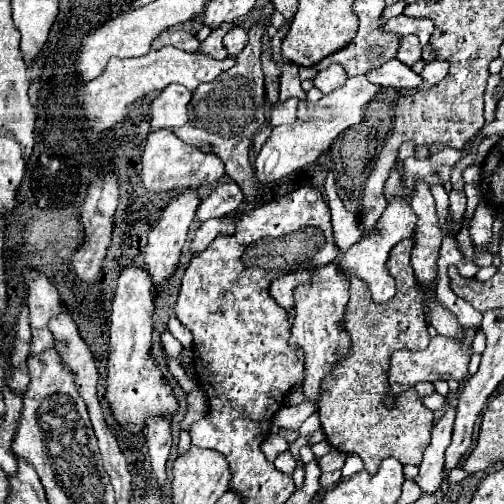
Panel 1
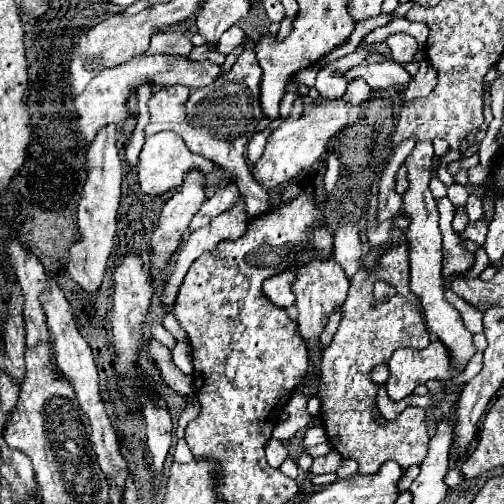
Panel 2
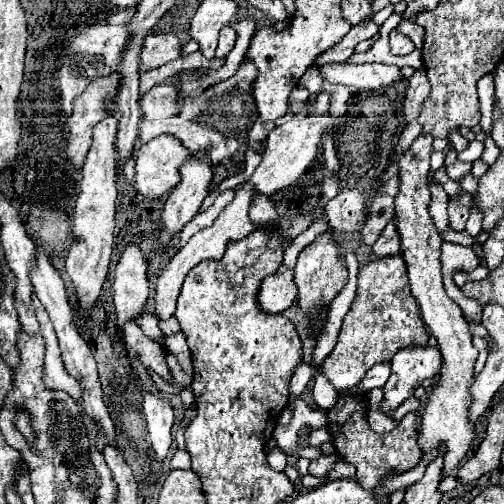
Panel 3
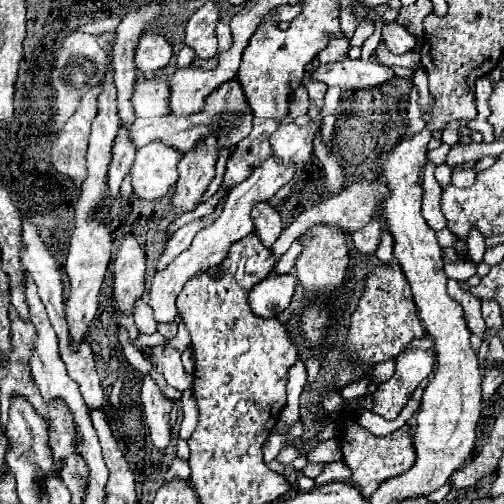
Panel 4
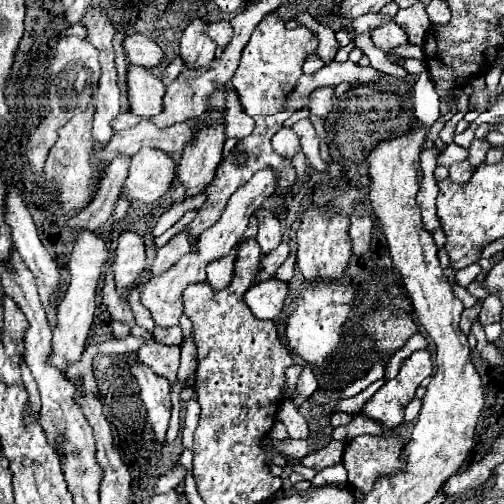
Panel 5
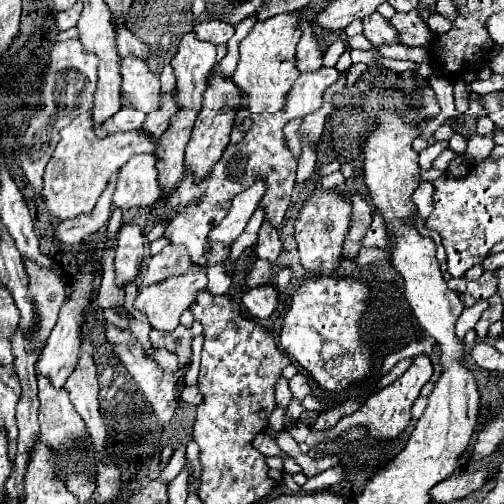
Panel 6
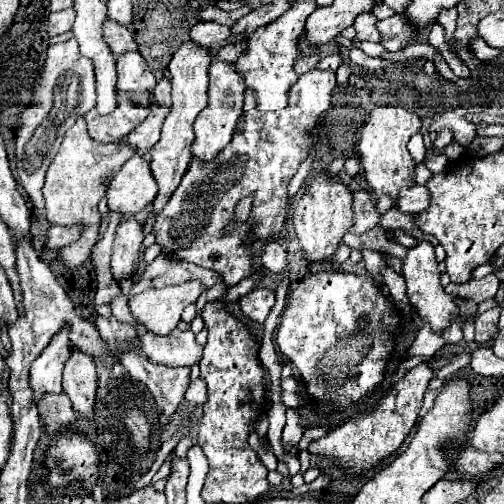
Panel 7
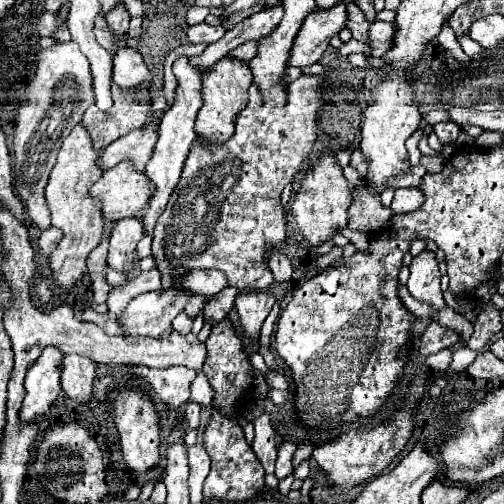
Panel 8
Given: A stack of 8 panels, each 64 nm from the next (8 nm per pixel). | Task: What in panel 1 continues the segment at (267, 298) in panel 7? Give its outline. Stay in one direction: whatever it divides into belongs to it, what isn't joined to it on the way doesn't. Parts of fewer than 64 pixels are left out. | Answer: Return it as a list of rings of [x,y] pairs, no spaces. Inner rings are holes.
[[[296,270],[296,272],[290,272],[290,274],[284,274],[280,278],[276,278],[270,286],[268,286],[268,292],[270,296],[286,310],[290,310],[294,306],[294,288],[300,286],[300,284],[308,284],[310,280],[310,272],[306,270]]]

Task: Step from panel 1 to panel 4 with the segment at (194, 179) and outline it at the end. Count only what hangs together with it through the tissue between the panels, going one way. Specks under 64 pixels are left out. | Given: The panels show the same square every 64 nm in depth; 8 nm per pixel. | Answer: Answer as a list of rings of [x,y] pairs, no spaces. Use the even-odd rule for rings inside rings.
[[[152,142],[140,148],[130,170],[134,194],[142,200],[158,200],[166,196],[178,180],[176,164],[180,158],[182,154],[178,150],[168,148],[162,142]]]

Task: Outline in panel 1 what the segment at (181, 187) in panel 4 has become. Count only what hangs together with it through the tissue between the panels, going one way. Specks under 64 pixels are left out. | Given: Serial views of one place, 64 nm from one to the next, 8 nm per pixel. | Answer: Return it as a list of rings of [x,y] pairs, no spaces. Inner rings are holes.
[[[188,188],[188,190],[180,192],[180,194],[176,194],[168,202],[168,206],[164,208],[164,212],[162,212],[160,220],[156,222],[156,226],[150,230],[148,244],[146,244],[146,250],[144,250],[144,262],[146,262],[146,270],[152,276],[154,288],[156,286],[162,286],[166,282],[166,278],[170,278],[176,272],[178,260],[180,260],[180,254],[182,254],[182,246],[186,242],[188,226],[194,220],[194,214],[196,214],[198,204],[200,204],[200,194],[194,188]]]

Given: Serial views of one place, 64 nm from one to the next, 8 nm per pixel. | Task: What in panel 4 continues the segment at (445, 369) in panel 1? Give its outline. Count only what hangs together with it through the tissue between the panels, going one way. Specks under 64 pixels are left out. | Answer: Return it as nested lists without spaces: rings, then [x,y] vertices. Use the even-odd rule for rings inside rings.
[[[406,350],[396,358],[396,372],[388,382],[382,382],[372,398],[372,412],[386,420],[396,420],[400,410],[412,398],[416,386],[434,370],[432,350]]]

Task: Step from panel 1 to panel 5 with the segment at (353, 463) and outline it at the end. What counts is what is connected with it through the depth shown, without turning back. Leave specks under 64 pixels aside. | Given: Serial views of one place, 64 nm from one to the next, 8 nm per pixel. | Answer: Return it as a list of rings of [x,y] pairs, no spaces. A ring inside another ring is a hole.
[[[336,464],[332,468],[326,468],[322,472],[318,472],[312,482],[310,482],[314,488],[320,488],[320,486],[344,486],[346,484],[346,470],[342,468],[342,464]]]

